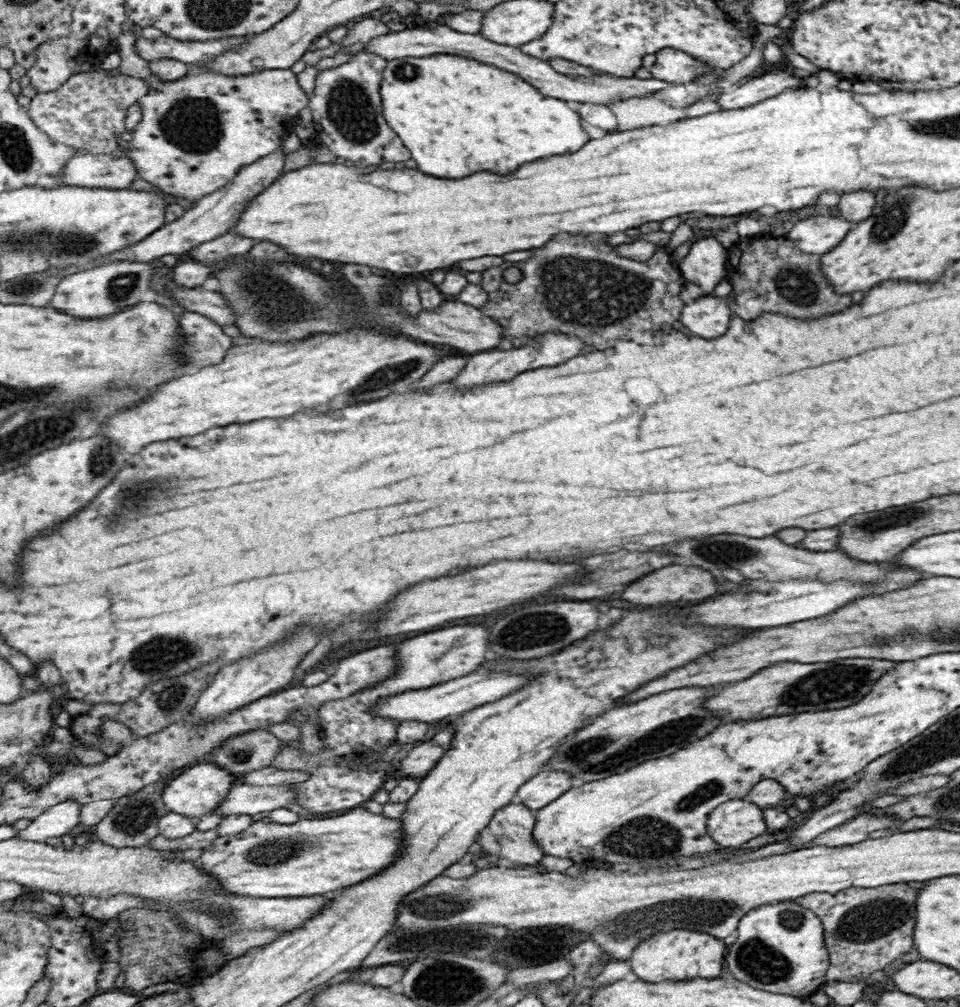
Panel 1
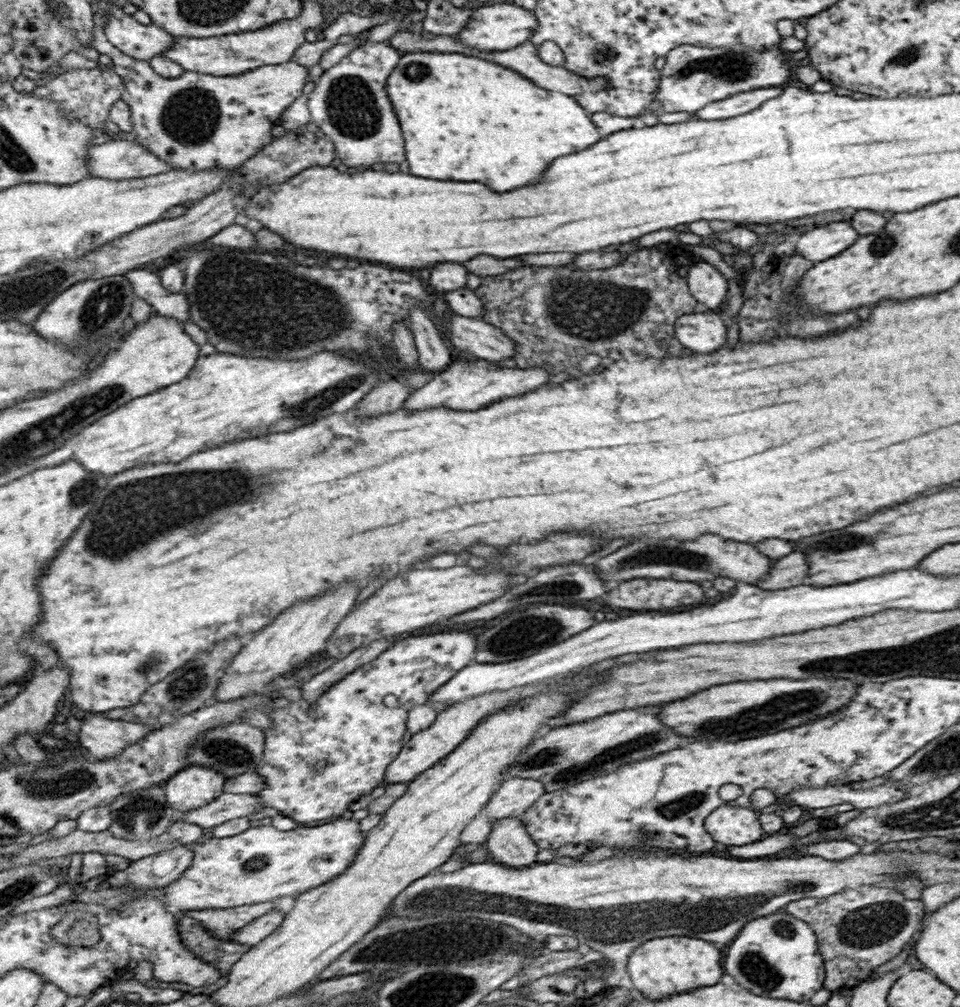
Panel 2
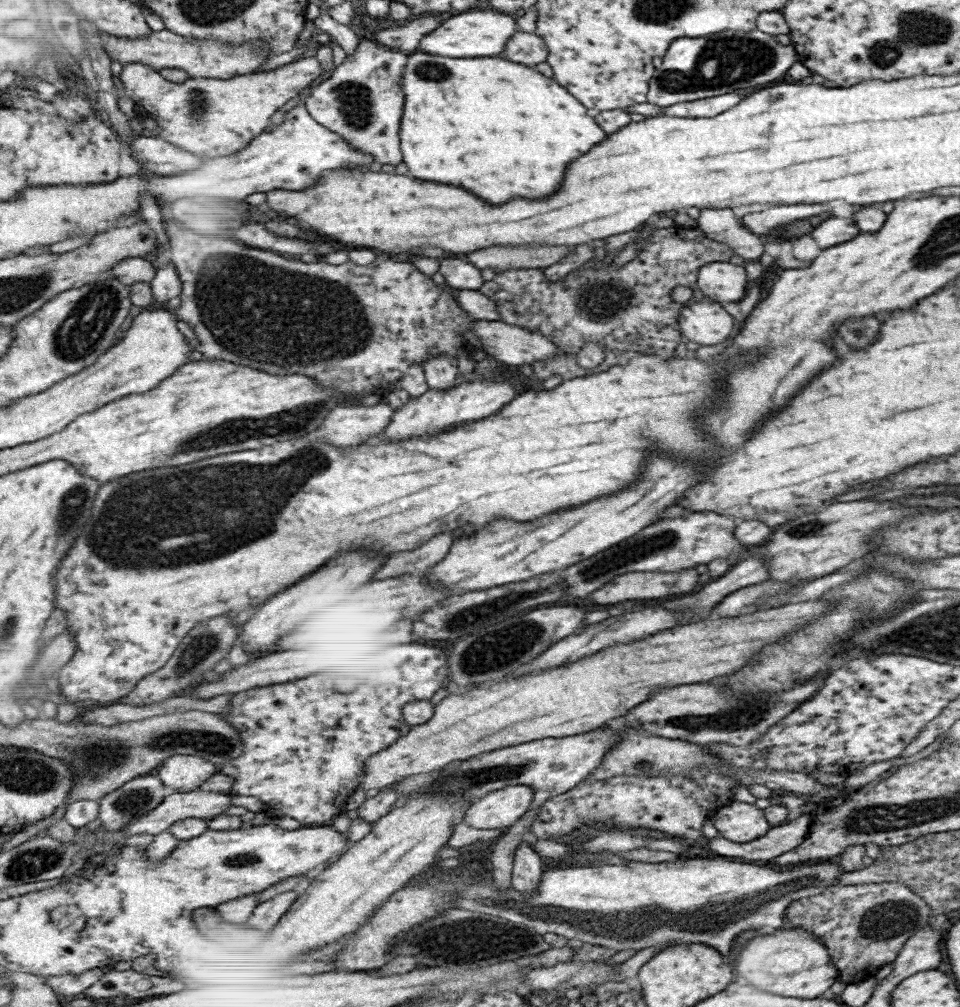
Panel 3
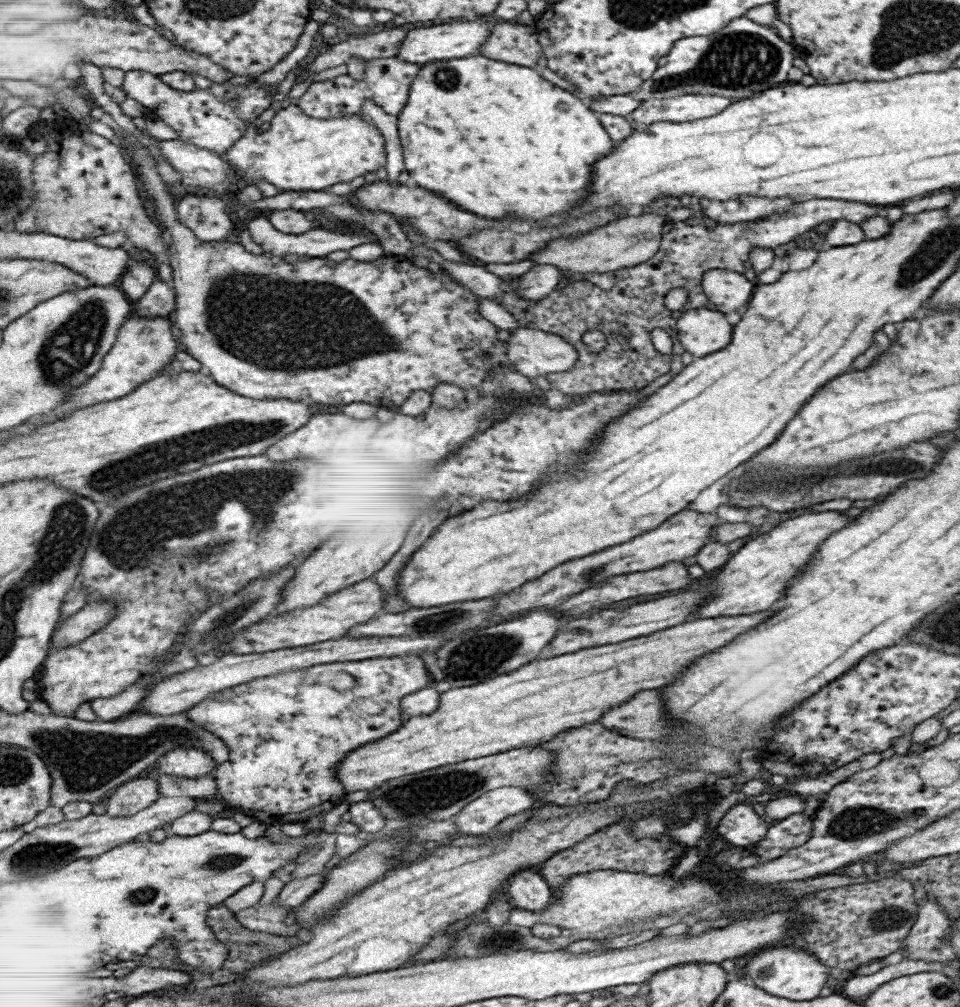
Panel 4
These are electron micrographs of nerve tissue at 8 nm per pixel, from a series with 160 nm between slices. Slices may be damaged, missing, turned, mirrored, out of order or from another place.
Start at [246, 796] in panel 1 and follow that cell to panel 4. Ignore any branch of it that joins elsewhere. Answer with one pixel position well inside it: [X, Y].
[44, 851]

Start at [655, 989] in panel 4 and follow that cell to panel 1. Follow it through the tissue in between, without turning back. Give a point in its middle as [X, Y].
[671, 955]

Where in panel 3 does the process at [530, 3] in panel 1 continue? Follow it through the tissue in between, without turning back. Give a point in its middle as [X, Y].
[474, 33]

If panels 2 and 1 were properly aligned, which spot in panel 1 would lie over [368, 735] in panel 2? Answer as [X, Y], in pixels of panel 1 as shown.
[364, 737]

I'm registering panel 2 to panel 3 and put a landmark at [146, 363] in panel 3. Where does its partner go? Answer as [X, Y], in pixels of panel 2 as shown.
[143, 371]

